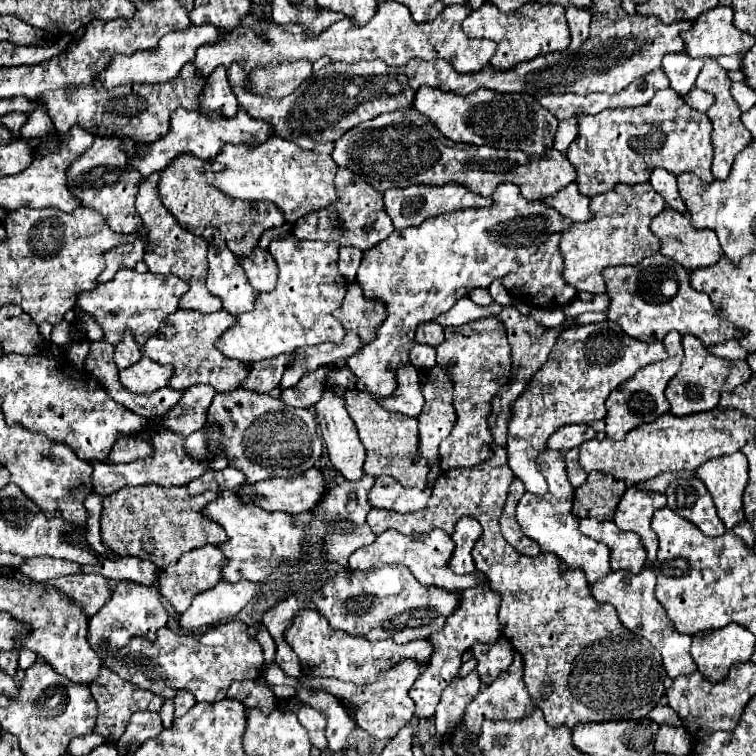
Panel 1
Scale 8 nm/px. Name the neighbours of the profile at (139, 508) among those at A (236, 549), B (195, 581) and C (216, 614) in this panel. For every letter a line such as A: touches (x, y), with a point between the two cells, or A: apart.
A: touches (214, 521)
B: touches (186, 552)
C: apart

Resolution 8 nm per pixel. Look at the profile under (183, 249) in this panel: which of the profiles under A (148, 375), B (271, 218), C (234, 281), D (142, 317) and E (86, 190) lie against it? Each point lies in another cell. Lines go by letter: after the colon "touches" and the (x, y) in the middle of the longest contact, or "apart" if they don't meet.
A: apart
B: touches (173, 215)
C: touches (206, 278)
D: touches (178, 277)
E: touches (135, 201)

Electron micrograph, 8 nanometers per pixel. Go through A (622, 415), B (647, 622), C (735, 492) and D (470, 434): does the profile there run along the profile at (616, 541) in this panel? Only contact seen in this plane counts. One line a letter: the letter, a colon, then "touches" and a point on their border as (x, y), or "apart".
A: apart
B: touches (627, 571)
C: apart
D: apart

